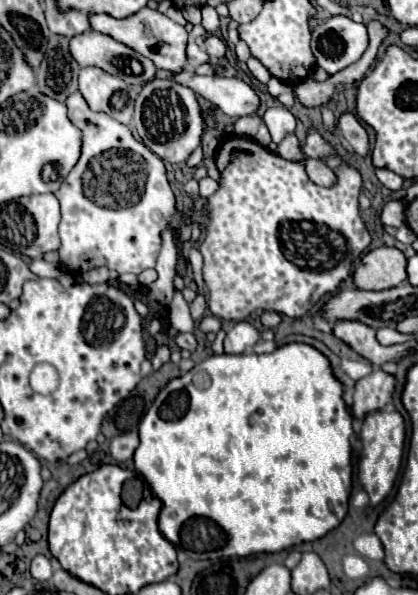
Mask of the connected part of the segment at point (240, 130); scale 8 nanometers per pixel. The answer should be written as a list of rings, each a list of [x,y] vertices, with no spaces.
[[[257,113],[254,115],[241,117],[234,124],[235,134],[238,136],[254,138],[261,123],[262,120]]]

